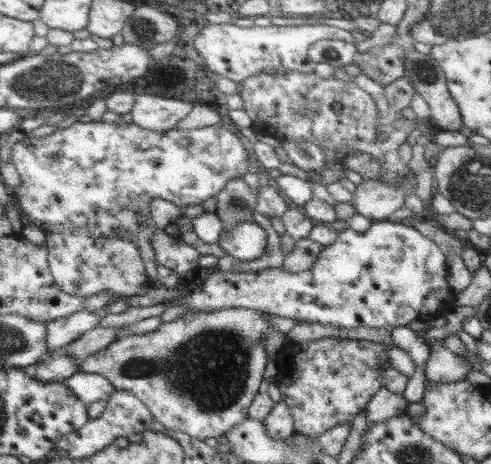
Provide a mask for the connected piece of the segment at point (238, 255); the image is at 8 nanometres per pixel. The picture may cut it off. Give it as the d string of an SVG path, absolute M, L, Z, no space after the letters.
M255 221L240 222L229 230L223 228L218 244L226 255L241 262L248 262L265 254L267 233Z

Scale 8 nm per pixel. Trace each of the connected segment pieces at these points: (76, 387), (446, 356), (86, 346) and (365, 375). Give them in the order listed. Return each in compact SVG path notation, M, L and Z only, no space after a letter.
M79 371L71 379L66 380L66 383L88 406L98 400L110 402L112 395L118 391L110 379L98 373Z
M447 348L433 350L430 355L425 367L427 384L464 381L468 372L474 372L466 358L456 356Z
M120 327L94 328L76 340L68 348L67 354L75 356L82 364L89 356L104 350L110 344L114 344L114 340L118 341L120 338Z
M324 337L303 343L288 343L275 358L278 373L274 380L278 383L282 401L292 413L293 425L298 433L312 437L324 434L329 428L352 420L366 408L366 403L382 386L379 366L388 362L388 354L382 344L361 339Z

